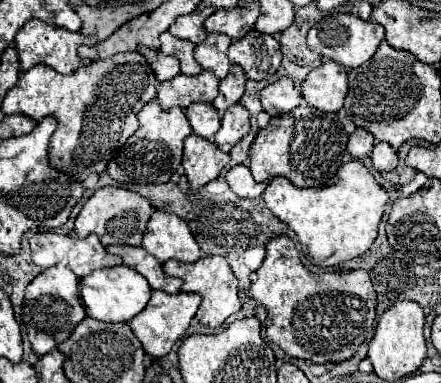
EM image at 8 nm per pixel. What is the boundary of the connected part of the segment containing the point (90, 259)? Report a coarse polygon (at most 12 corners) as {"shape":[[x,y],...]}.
{"shape":[[52,231],[30,237],[32,261],[66,265],[76,275],[114,267],[96,235],[84,239]]}

